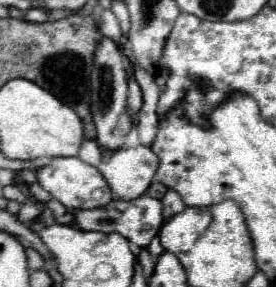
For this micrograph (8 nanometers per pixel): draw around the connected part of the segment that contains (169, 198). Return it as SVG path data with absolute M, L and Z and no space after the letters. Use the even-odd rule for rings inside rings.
M168 188L168 192L164 194L162 204L164 204L164 218L166 218L166 220L170 220L174 214L178 214L178 212L182 212L182 210L186 208L186 204L184 204L182 198L178 196L178 192L176 192L176 190L170 190L170 188Z

